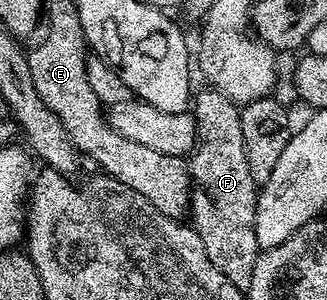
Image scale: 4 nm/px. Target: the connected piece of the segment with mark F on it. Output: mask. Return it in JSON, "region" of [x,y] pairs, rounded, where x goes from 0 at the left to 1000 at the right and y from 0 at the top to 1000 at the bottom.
{"region":[[[667,300],[599,303],[584,353],[602,403],[602,483],[575,530],[584,583],[584,750],[621,800],[633,867],[682,907],[694,933],[758,947],[780,907],[792,823],[780,787],[780,693],[792,610],[755,560],[755,493],[743,493],[743,413],[728,343]]]}

